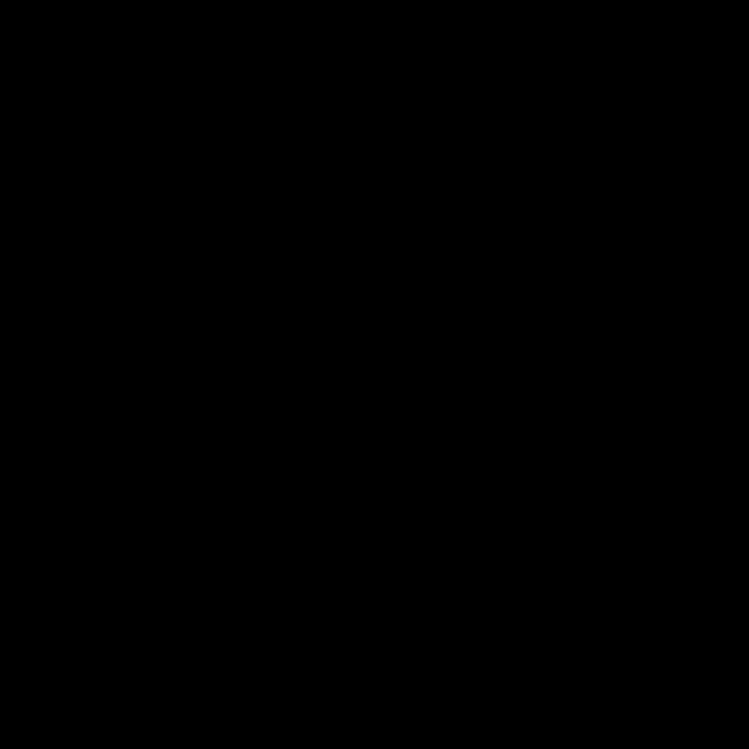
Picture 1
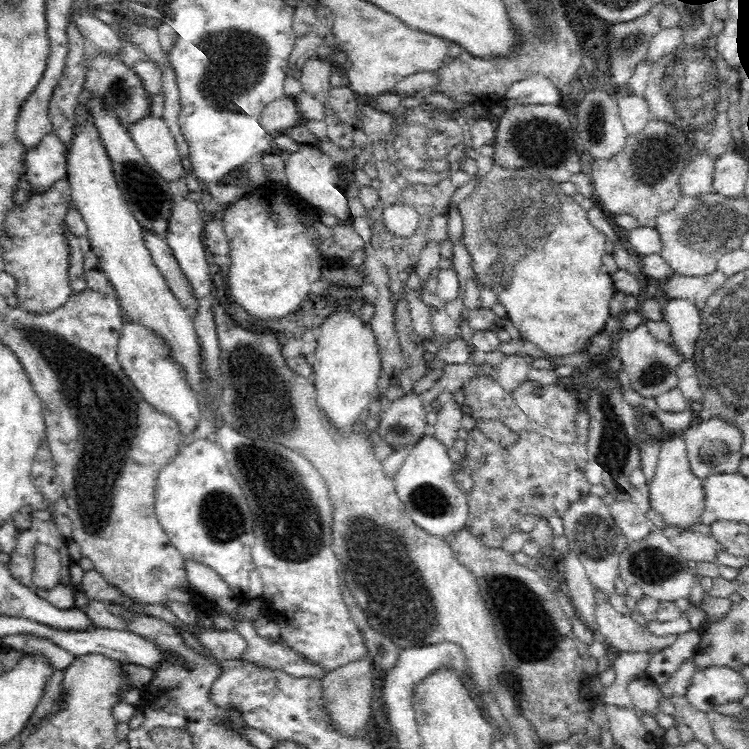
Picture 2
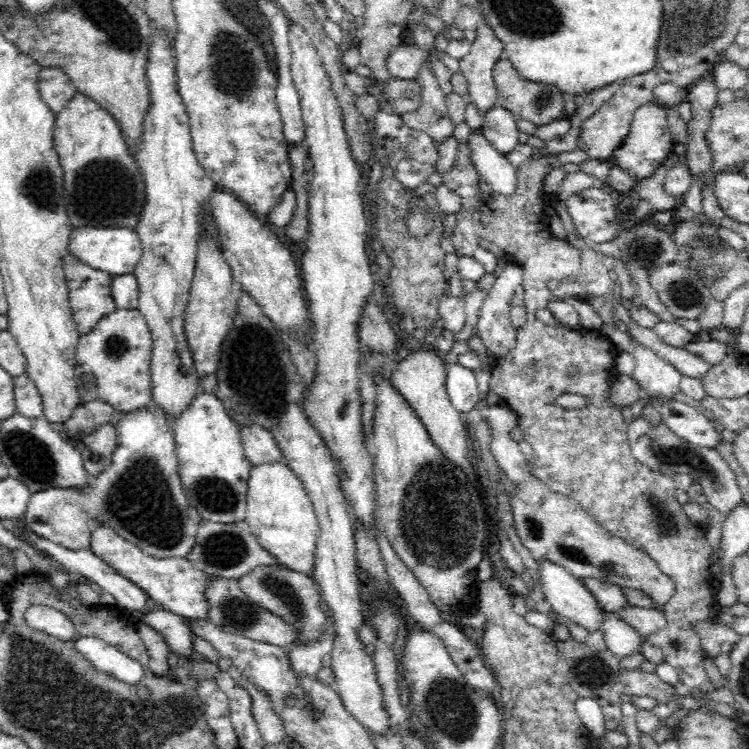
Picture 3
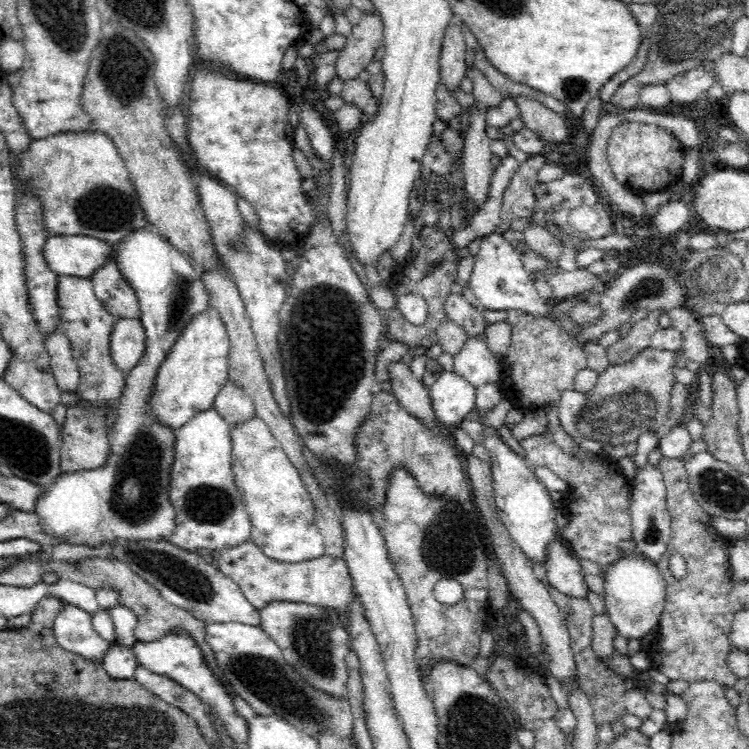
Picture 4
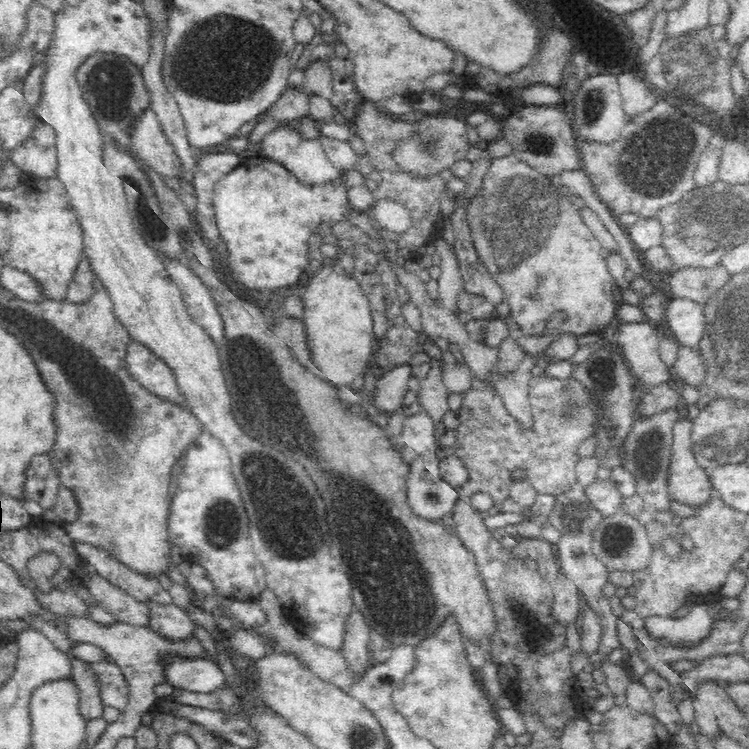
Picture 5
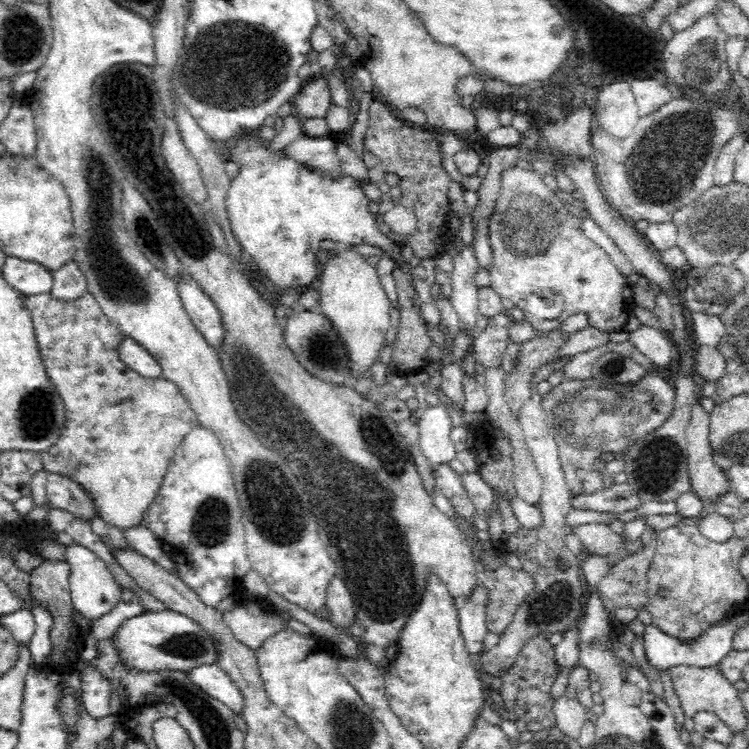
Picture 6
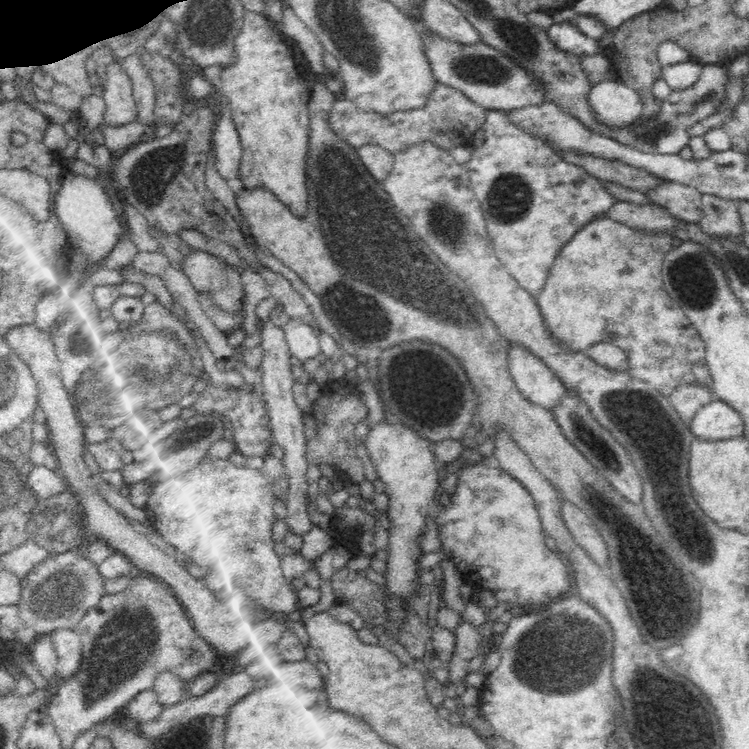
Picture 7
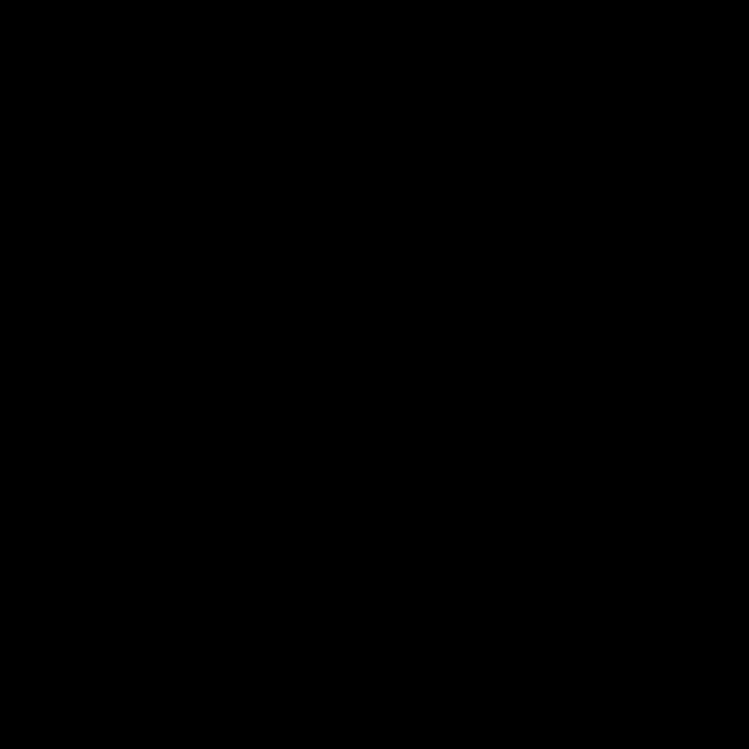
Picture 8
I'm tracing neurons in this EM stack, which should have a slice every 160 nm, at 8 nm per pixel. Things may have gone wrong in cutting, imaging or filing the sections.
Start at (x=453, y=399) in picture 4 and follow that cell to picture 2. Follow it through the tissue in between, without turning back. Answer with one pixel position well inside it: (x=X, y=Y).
(x=425, y=486)

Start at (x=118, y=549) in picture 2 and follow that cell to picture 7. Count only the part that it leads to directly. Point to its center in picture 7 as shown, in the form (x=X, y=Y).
(x=605, y=284)

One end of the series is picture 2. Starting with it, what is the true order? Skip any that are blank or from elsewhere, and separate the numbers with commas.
2, 5, 6, 7, 4, 3

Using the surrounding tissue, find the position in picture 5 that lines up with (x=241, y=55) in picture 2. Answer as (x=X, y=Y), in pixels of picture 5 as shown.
(x=239, y=54)

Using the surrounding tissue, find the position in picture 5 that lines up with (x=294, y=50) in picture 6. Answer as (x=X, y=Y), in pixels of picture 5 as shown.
(x=284, y=41)

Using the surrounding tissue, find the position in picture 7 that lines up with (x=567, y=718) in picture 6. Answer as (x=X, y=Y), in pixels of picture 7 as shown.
(x=126, y=63)

